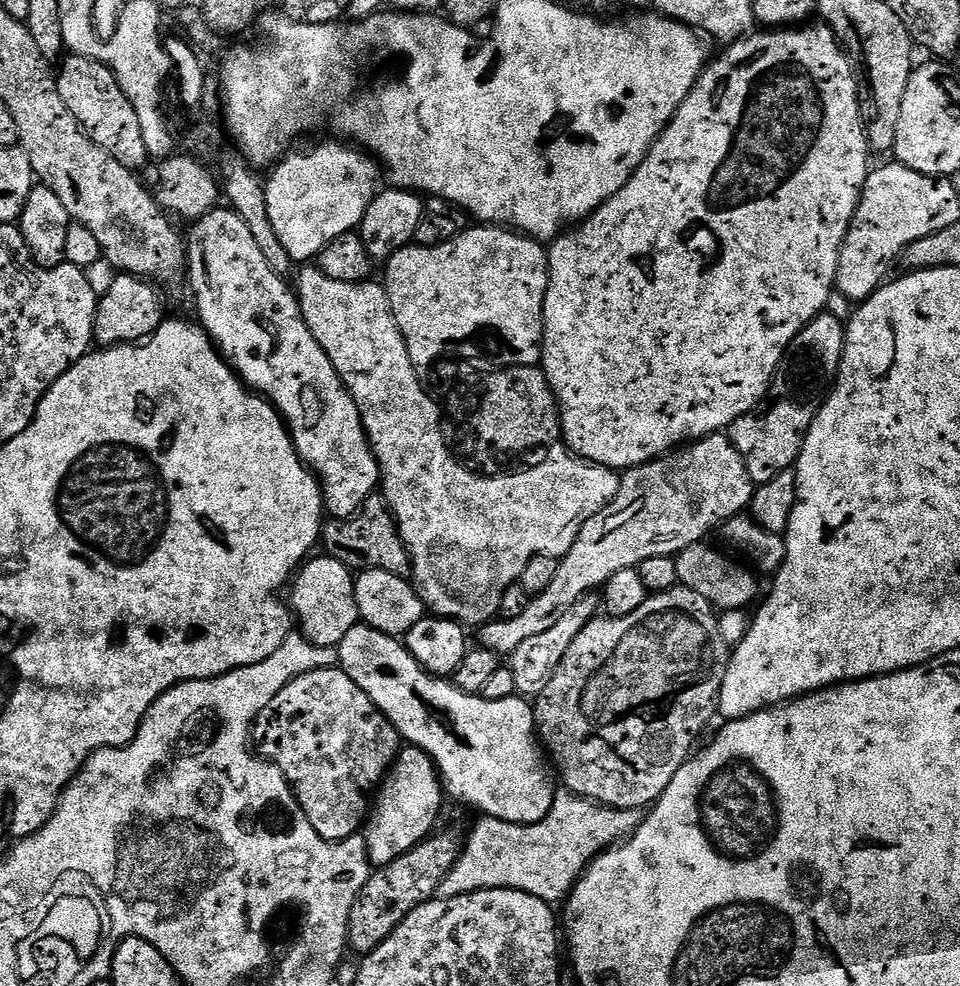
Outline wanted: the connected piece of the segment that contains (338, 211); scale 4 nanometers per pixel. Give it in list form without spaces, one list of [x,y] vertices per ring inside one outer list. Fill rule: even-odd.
[[[320,144],[317,148],[306,149],[305,152],[292,150],[267,173],[264,188],[270,223],[294,262],[315,261],[318,253],[327,244],[334,242],[334,238],[357,231],[370,202],[381,187],[381,165],[367,151],[356,146],[351,147],[347,148],[344,144]]]

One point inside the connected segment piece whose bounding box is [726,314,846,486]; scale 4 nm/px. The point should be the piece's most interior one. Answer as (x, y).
(770, 437)

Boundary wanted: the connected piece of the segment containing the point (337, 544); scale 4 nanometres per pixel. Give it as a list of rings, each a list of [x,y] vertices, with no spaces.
[[[373,494],[355,516],[345,520],[329,519],[322,529],[322,548],[327,555],[353,570],[377,568],[405,578],[412,575],[412,558],[396,529],[396,519],[380,494]]]

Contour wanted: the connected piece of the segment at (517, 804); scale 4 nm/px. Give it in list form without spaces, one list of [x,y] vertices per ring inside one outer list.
[[[363,622],[355,624],[350,630],[350,634],[346,634],[346,638],[342,638],[342,642],[338,645],[338,651],[340,654],[339,667],[343,672],[371,698],[374,702],[374,706],[378,706],[380,713],[400,731],[401,737],[403,737],[411,747],[422,749],[423,752],[435,762],[436,770],[439,772],[444,785],[444,791],[451,799],[453,796],[454,799],[461,800],[462,803],[469,804],[472,808],[477,808],[480,814],[484,816],[493,816],[502,822],[510,822],[511,824],[536,824],[542,818],[546,818],[546,814],[550,814],[552,804],[558,795],[558,784],[554,779],[553,769],[546,759],[545,749],[538,746],[536,713],[533,705],[529,703],[527,699],[515,695],[510,698],[502,698],[501,700],[488,700],[482,694],[475,696],[466,694],[462,690],[458,690],[451,679],[433,676],[432,673],[426,671],[422,665],[408,653],[407,647],[405,647],[397,637],[388,636],[384,632],[380,632],[377,628],[371,628],[370,625]]]

